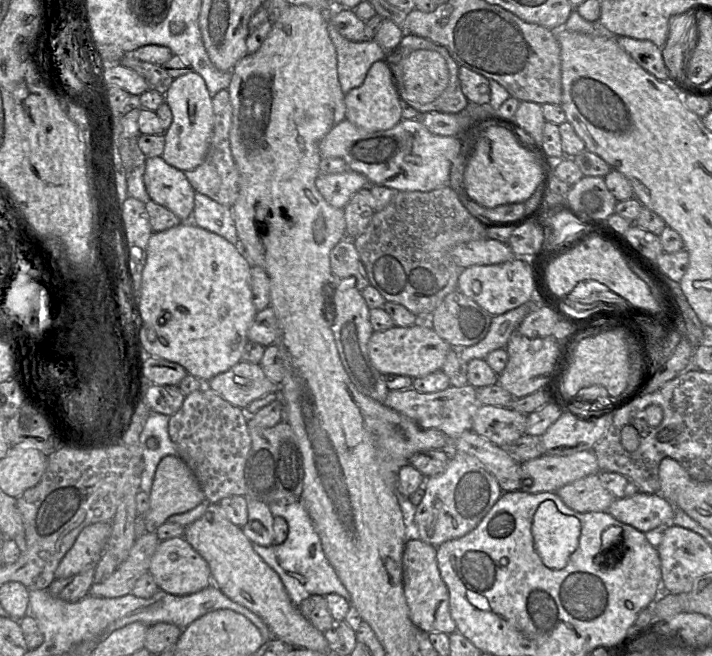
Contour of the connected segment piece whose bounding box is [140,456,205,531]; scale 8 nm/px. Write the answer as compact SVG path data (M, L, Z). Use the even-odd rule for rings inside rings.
M165 456L160 460L149 496L150 507L145 515L140 515L145 519L145 531L156 531L170 516L188 512L205 500L196 476L179 456Z

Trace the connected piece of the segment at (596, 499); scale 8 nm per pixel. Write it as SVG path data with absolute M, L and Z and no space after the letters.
M598 474L588 475L584 478L574 481L573 483L567 484L561 487L559 490L557 490L556 493L567 507L579 513L604 512L608 510L611 503L615 499L621 499L621 498L614 498L614 496L603 486L601 480L598 477Z

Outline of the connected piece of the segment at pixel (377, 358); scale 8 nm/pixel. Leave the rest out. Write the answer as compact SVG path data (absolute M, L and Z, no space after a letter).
M412 325L394 326L385 331L374 331L368 342L368 353L374 367L382 374L395 374L420 378L442 370L452 347L433 328Z

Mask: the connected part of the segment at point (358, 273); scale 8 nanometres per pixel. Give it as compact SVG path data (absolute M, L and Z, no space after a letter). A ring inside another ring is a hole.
M343 238L330 252L330 265L334 277L356 278L356 288L361 292L370 285L365 267L353 240Z

